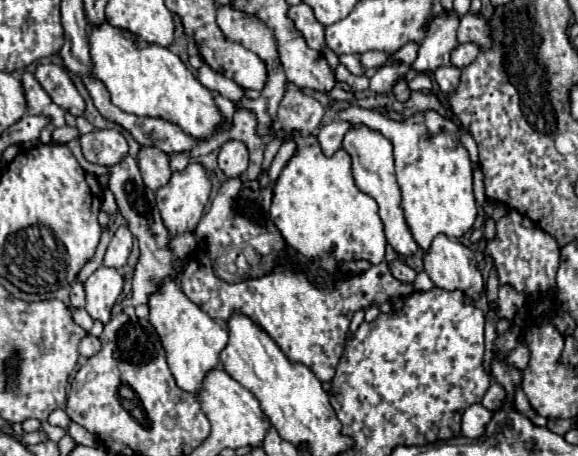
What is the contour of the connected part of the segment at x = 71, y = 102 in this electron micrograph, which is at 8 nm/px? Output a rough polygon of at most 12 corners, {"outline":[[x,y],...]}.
{"outline":[[62,66],[34,76],[56,104],[82,116],[86,104]]}

